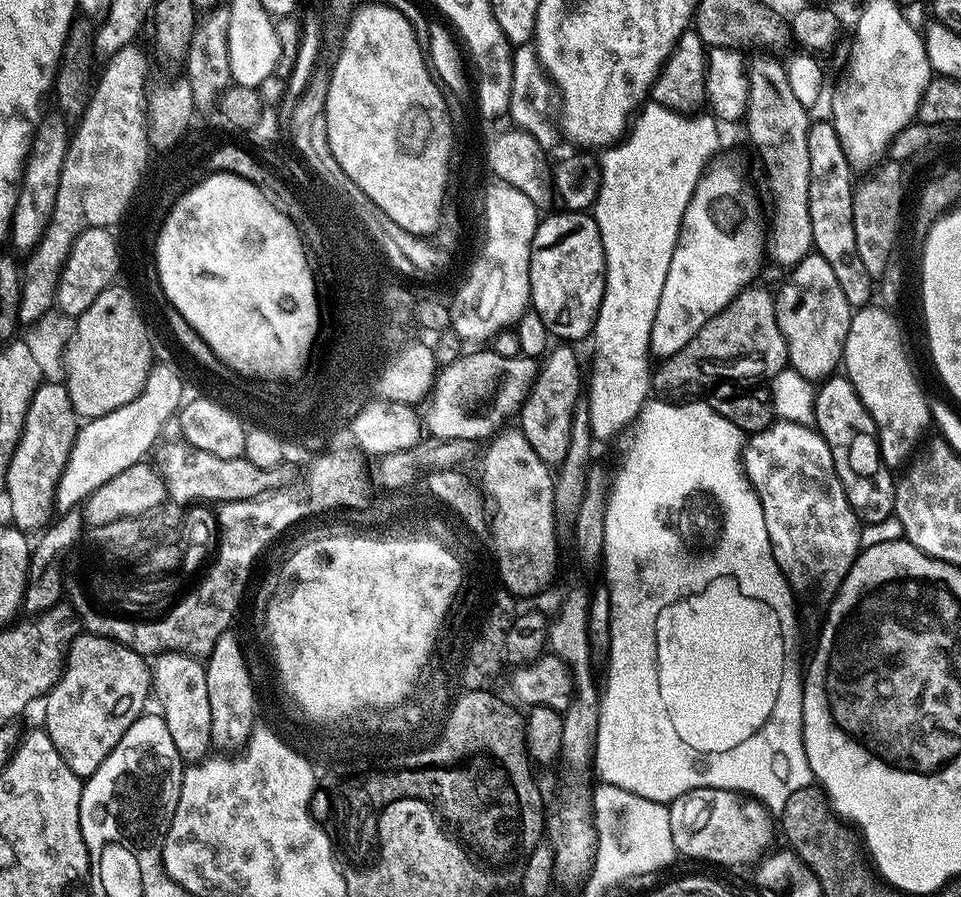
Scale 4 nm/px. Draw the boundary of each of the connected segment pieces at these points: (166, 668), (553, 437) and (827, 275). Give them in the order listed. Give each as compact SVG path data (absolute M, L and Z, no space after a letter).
M164 652L151 661L150 671L154 700L164 707L163 731L168 732L167 739L174 746L178 746L178 754L185 762L199 762L205 759L212 748L212 735L204 664L193 656L187 656L186 653Z
M556 347L543 357L536 373L536 381L533 382L528 397L520 405L518 413L519 431L524 433L526 442L534 448L534 454L538 454L538 458L549 466L559 466L566 458L572 416L582 396L582 372L580 376L580 364L576 361L575 354L568 349L571 347Z
M810 254L797 262L787 276L788 281L774 296L777 332L780 333L782 347L788 351L790 367L798 370L798 374L813 382L823 382L841 367L844 340L850 330L854 309L850 302L846 302L846 294L842 294L842 286L838 286L838 278L834 278L834 270L830 270L830 262L826 262L826 258Z

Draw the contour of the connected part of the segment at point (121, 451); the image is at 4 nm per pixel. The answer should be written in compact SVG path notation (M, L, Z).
M153 363L142 390L133 400L126 402L126 406L118 406L118 410L110 410L110 414L102 414L93 420L84 420L77 427L66 470L62 470L62 478L58 478L57 513L79 509L98 486L110 482L110 478L122 474L122 470L130 470L130 466L141 463L147 457L144 455L157 447L164 423L177 415L181 405L179 390L186 385L180 378L181 373L175 370L168 364Z

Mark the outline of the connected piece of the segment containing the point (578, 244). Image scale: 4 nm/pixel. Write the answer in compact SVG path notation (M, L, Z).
M559 210L553 216L548 216L539 221L536 225L534 242L530 250L530 301L531 311L546 322L546 330L557 341L572 342L568 340L580 340L587 337L596 324L596 315L602 306L604 297L604 271L606 262L604 261L604 247L600 231L596 225L595 215L587 211L570 212Z

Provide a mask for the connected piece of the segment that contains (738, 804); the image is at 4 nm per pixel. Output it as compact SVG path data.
M695 788L679 796L677 800L672 801L668 805L668 813L670 814L670 834L674 834L674 846L681 857L689 856L692 860L709 860L712 864L749 864L749 866L752 866L773 847L773 845L771 846L772 828L774 832L773 813L769 812L759 800L754 800L751 796L745 796L742 792L731 792L721 788Z

